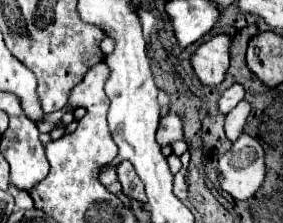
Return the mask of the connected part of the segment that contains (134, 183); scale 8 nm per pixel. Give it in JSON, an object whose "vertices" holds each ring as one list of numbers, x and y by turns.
{"vertices":[[127,161,119,163,117,175,119,175,119,183,121,183,121,193,129,199,145,203,145,191,141,189,141,179,137,173,133,173,133,165,129,165]]}

